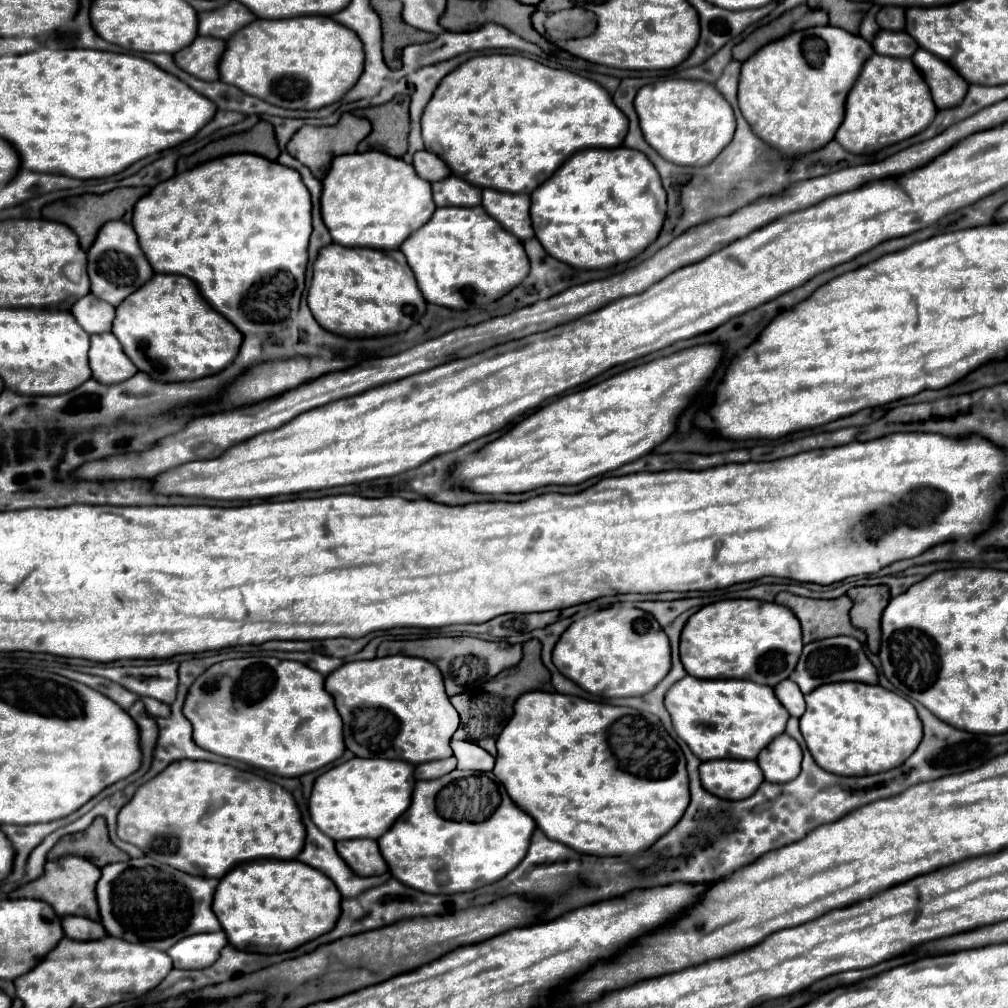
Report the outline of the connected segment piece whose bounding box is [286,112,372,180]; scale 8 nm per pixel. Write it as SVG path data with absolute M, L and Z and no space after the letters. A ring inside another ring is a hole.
M344 112L342 118L338 120L338 124L334 126L302 126L292 138L290 142L286 144L286 150L298 158L300 162L304 162L312 174L322 180L326 174L328 174L328 168L330 168L330 162L340 156L340 154L350 154L350 152L356 152L356 146L370 134L370 122L366 118L360 118L360 116L354 116L350 112Z

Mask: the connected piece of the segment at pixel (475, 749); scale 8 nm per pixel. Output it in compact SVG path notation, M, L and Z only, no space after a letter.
M450 742L452 752L458 760L458 770L472 770L472 772L490 772L494 768L494 758L480 746L472 742Z

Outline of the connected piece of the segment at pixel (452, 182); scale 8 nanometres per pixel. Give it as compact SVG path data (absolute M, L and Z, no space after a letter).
M450 174L448 178L432 184L436 206L476 206L480 204L480 188Z

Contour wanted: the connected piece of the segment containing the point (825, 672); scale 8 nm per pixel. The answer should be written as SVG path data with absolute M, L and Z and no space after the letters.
M836 636L836 638L826 638L826 640L806 644L796 670L790 674L790 680L794 680L800 686L802 694L808 694L814 688L828 682L856 680L856 682L866 682L866 684L878 684L878 674L872 662L866 658L862 644L856 638Z

